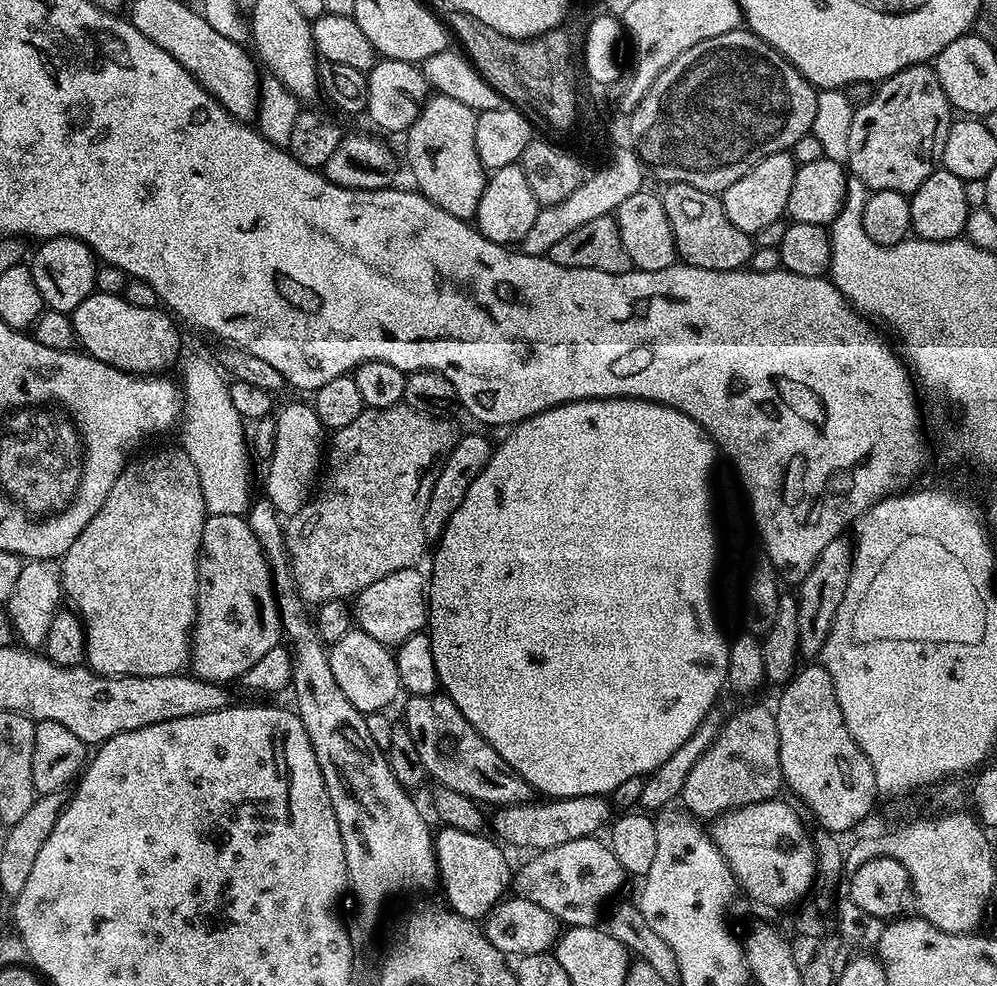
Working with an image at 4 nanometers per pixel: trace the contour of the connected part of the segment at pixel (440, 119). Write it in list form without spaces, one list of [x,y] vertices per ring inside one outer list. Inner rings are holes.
[[[436,94],[429,99],[420,112],[420,116],[408,127],[408,168],[416,179],[415,187],[434,206],[446,210],[459,220],[471,221],[478,210],[478,202],[482,202],[482,190],[486,179],[486,169],[478,158],[474,146],[474,126],[478,113],[470,106],[462,106],[462,102],[454,102],[454,98]]]

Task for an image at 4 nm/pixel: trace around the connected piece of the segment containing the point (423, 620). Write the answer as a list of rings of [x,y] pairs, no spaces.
[[[419,567],[398,570],[357,592],[354,597],[355,627],[389,646],[399,646],[415,632],[425,631],[428,623],[428,580],[420,571]]]

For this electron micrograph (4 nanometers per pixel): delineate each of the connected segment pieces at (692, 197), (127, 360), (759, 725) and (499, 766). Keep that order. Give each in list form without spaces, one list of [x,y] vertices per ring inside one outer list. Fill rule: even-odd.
[[[670,184],[663,190],[666,218],[670,220],[670,230],[674,230],[676,255],[683,263],[702,270],[739,272],[751,261],[753,237],[726,218],[723,199],[717,193],[685,184]]]
[[[95,291],[70,315],[79,347],[87,355],[133,376],[147,378],[167,373],[167,368],[181,359],[181,329],[163,307],[142,310],[140,306],[130,306],[123,295]]]
[[[771,707],[748,708],[729,724],[727,721],[716,741],[694,762],[694,770],[686,774],[686,786],[680,791],[679,799],[684,800],[693,817],[715,818],[736,808],[773,799],[782,788],[783,779],[775,711]]]
[[[448,695],[408,696],[405,701],[402,722],[410,730],[410,738],[414,738],[414,750],[418,750],[418,758],[422,758],[425,773],[431,779],[433,776],[439,787],[469,796],[484,806],[526,804],[533,799],[534,789],[526,782],[526,778],[522,778],[522,774],[518,774],[518,770],[514,770],[514,766],[510,766],[510,762],[506,762],[506,758],[502,758],[502,754],[498,754],[498,750],[494,750],[494,746],[490,746],[490,742],[486,742],[486,738],[482,738],[482,734],[478,734],[470,722],[466,722],[462,710],[454,706]]]

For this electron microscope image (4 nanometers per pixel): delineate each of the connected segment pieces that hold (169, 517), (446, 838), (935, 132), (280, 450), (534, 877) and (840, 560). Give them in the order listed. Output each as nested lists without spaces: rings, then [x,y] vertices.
[[[183,447],[160,448],[141,460],[133,459],[124,465],[118,474],[114,486],[110,486],[110,494],[106,494],[106,502],[98,514],[86,524],[86,530],[74,540],[74,546],[66,550],[66,554],[59,561],[64,596],[74,609],[80,621],[84,623],[84,641],[86,642],[86,664],[99,676],[141,676],[142,678],[158,678],[159,676],[174,676],[183,673],[189,667],[192,655],[192,637],[196,623],[196,593],[200,590],[198,579],[198,558],[200,557],[200,543],[206,513],[202,498],[202,482],[198,482],[198,470],[194,470],[194,462],[190,462]]]
[[[441,827],[434,836],[436,845],[436,871],[439,887],[444,887],[444,896],[448,899],[447,907],[457,912],[462,918],[483,921],[492,911],[492,907],[505,899],[513,869],[508,869],[508,860],[504,857],[505,849],[495,839],[487,840],[480,832],[466,832],[457,828]]]
[[[915,64],[888,77],[864,105],[857,107],[850,122],[846,168],[872,192],[915,192],[941,163],[946,134],[954,109],[936,77],[935,67]]]
[[[311,403],[288,404],[284,409],[275,413],[276,422],[276,445],[274,446],[273,456],[267,461],[268,477],[264,480],[266,498],[276,507],[277,513],[281,517],[287,518],[302,510],[302,506],[307,504],[313,495],[312,479],[319,477],[322,472],[322,449],[326,444],[326,430],[322,422],[318,422],[318,414],[312,408]]]
[[[596,836],[578,838],[574,842],[562,842],[562,846],[545,848],[537,851],[536,856],[529,864],[524,864],[514,876],[514,892],[517,896],[527,896],[528,899],[538,902],[542,910],[550,910],[554,918],[573,928],[591,928],[597,923],[600,916],[600,907],[623,886],[626,873],[614,858],[611,847],[604,844]]]
[[[844,538],[829,542],[822,549],[822,554],[818,554],[818,558],[814,558],[814,566],[810,566],[810,574],[806,574],[806,578],[800,580],[795,598],[801,657],[816,658],[820,655],[822,646],[832,629],[838,606],[846,594],[846,586],[852,569],[853,551],[853,545],[849,541],[847,544]]]

